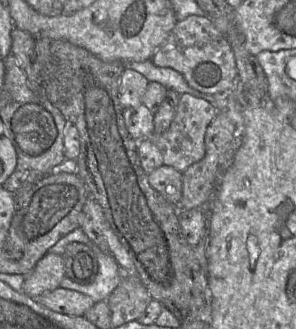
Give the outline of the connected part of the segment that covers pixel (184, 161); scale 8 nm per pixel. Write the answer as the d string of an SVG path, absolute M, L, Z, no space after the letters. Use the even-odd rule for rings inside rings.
M180 94L176 115L169 128L162 134L153 134L149 139L158 147L163 156L163 164L183 173L189 166L201 160L205 155L204 138L208 125L218 110L207 100L193 95Z

